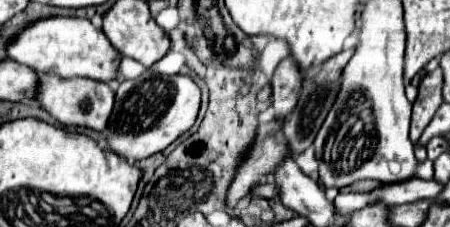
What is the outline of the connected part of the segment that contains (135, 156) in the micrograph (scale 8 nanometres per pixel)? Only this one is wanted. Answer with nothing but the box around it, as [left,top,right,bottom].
[106,72,200,164]

